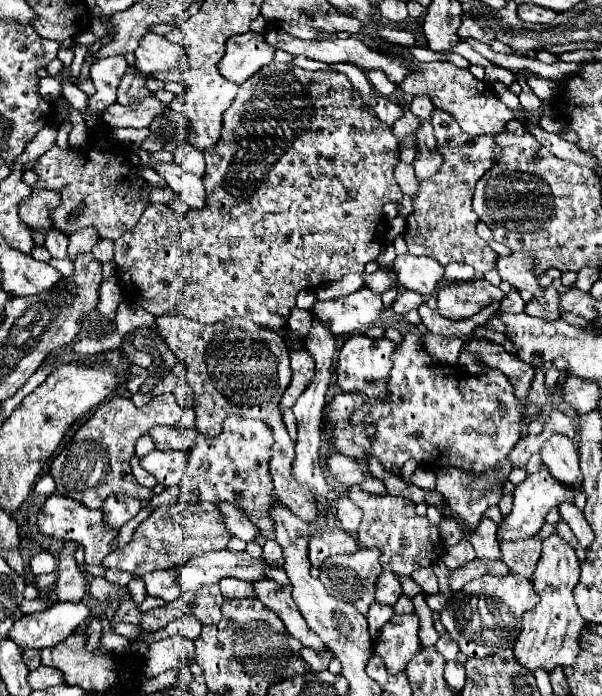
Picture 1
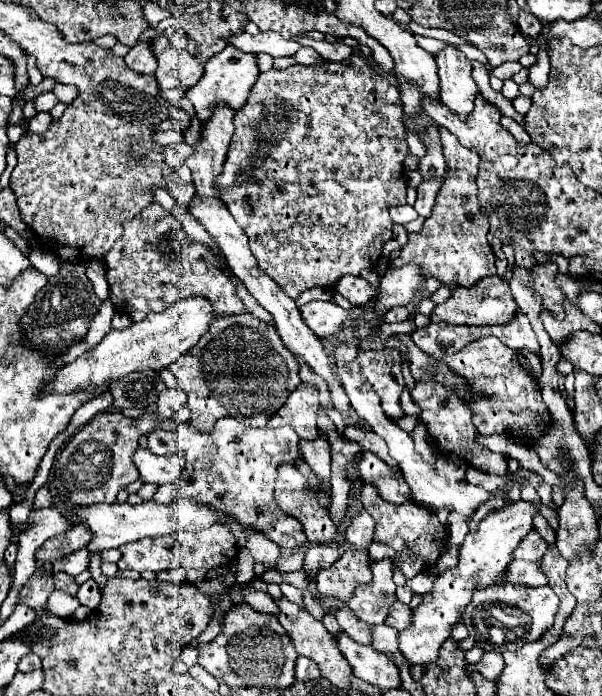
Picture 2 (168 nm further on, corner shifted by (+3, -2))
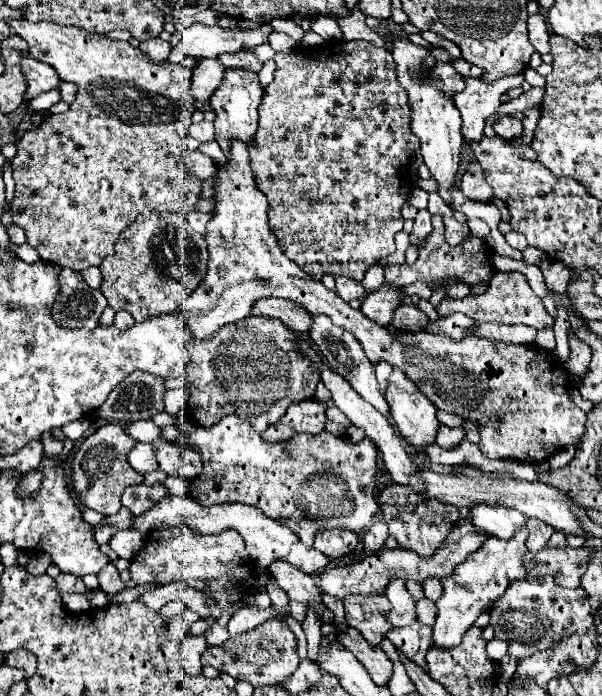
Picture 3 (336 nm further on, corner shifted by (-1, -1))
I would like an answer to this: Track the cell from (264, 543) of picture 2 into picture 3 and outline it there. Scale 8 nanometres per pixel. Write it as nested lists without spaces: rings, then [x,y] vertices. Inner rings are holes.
[[[274,560],[268,570],[272,572],[276,584],[288,594],[290,600],[298,600],[302,604],[322,604],[320,588],[318,588],[318,574],[304,574],[298,572],[286,560]]]

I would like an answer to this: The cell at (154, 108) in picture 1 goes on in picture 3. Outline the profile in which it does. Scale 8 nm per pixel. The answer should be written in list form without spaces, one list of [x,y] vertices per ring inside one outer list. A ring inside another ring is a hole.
[[[202,120],[202,122],[190,126],[190,134],[200,142],[210,142],[210,140],[214,140],[214,126],[212,126],[212,122]]]

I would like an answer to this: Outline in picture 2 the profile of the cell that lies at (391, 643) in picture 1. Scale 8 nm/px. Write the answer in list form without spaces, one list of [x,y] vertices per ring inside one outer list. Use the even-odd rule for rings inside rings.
[[[516,501],[508,507],[488,513],[486,519],[480,521],[474,533],[466,535],[466,541],[460,547],[460,559],[456,567],[446,569],[436,577],[434,589],[424,595],[424,601],[412,611],[412,625],[406,631],[398,633],[400,651],[410,663],[430,663],[438,657],[438,649],[450,637],[452,627],[462,621],[462,613],[472,599],[472,593],[478,587],[500,585],[506,581],[506,565],[510,565],[512,551],[516,545],[528,535],[532,529],[532,517],[538,509],[526,501]]]

